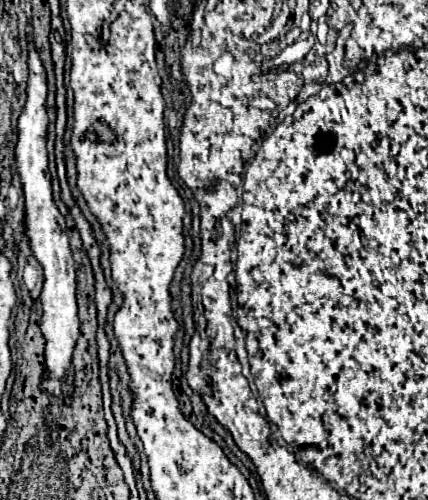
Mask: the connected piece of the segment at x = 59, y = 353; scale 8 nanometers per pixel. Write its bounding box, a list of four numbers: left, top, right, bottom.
[16,49,78,395]

